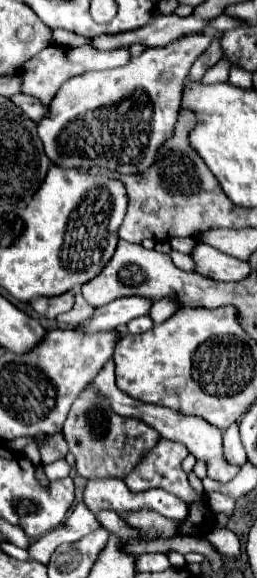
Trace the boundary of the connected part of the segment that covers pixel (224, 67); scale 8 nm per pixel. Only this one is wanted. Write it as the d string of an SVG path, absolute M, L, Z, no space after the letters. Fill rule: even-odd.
M223 59L219 61L215 67L211 67L205 77L201 79L201 83L225 83L229 77L229 61Z

